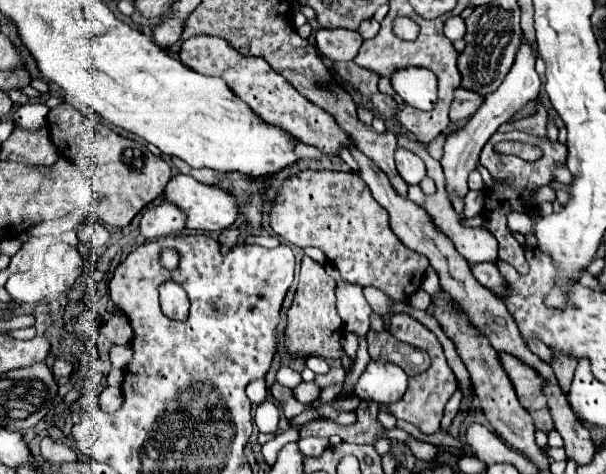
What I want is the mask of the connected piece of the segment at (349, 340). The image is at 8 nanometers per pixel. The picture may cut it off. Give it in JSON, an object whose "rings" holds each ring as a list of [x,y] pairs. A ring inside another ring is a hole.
{"rings":[[[345,331],[345,333],[343,333],[343,337],[341,337],[341,345],[343,345],[345,353],[347,353],[347,355],[349,355],[349,359],[351,359],[351,367],[347,369],[347,375],[349,375],[349,373],[351,373],[351,369],[353,369],[353,363],[355,363],[355,351],[357,351],[357,337],[355,337],[353,333]]]}

